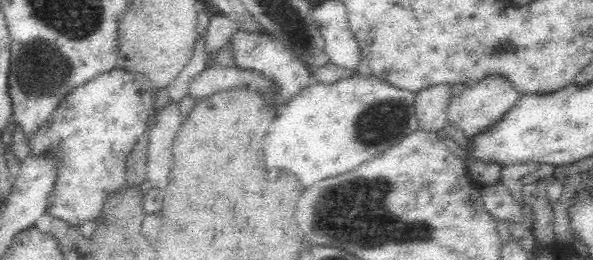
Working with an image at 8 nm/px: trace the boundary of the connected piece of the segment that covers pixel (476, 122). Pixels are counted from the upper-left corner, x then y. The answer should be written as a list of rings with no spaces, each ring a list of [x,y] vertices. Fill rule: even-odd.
[[[491,76],[474,86],[466,87],[461,94],[452,96],[447,108],[448,125],[461,129],[465,137],[475,139],[483,131],[495,125],[519,101],[520,94],[503,78]]]

